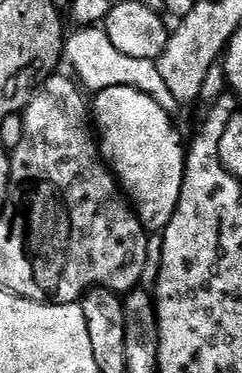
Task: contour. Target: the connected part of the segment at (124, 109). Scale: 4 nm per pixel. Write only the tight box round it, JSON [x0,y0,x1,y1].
[94,84,186,234]

